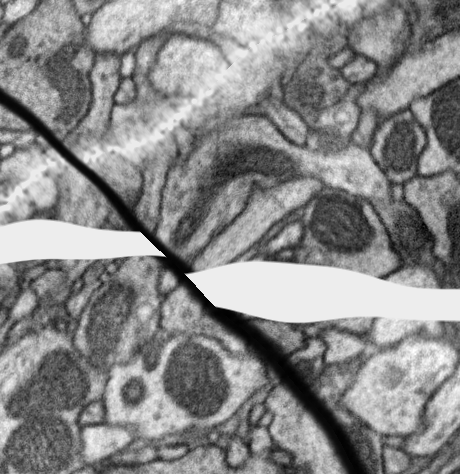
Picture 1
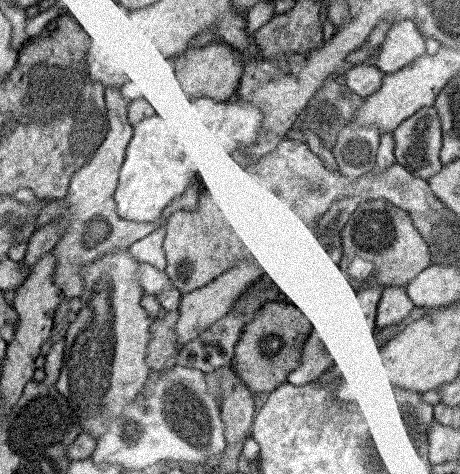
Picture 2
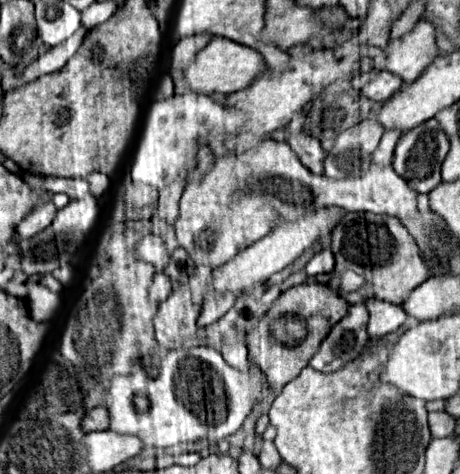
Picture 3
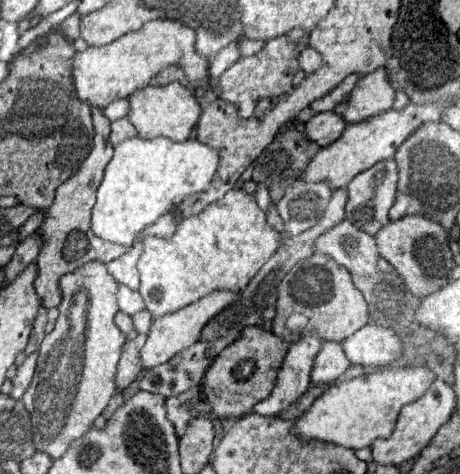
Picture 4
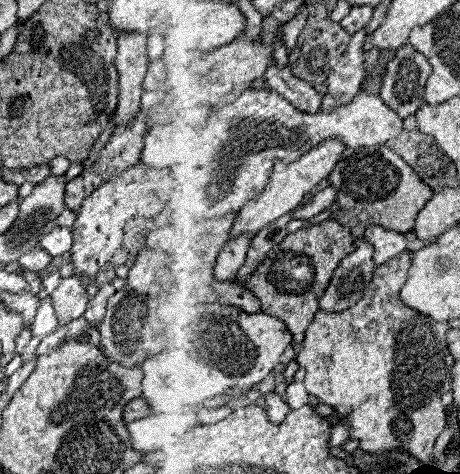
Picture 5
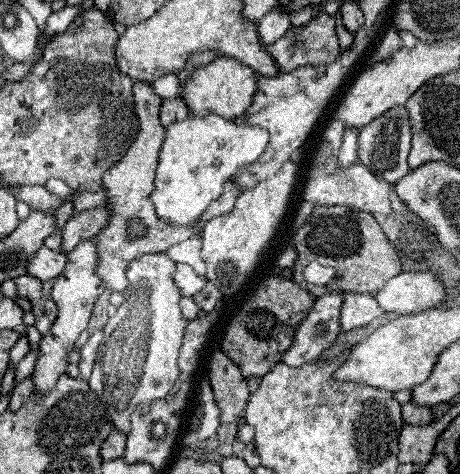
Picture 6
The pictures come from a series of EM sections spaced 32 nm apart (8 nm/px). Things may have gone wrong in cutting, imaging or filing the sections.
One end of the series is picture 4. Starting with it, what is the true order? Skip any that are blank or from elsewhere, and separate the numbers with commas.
4, 2, 6, 3, 1, 5

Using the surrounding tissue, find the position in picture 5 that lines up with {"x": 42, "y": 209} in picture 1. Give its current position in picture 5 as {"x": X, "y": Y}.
{"x": 57, "y": 256}

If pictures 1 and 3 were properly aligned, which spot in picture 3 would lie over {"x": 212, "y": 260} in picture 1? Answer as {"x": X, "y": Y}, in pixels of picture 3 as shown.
{"x": 246, "y": 269}

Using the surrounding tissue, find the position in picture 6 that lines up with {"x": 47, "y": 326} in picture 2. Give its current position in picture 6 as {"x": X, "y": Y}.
{"x": 84, "y": 319}

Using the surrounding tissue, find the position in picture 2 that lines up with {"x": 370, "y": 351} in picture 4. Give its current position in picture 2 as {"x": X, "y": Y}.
{"x": 432, "y": 292}

